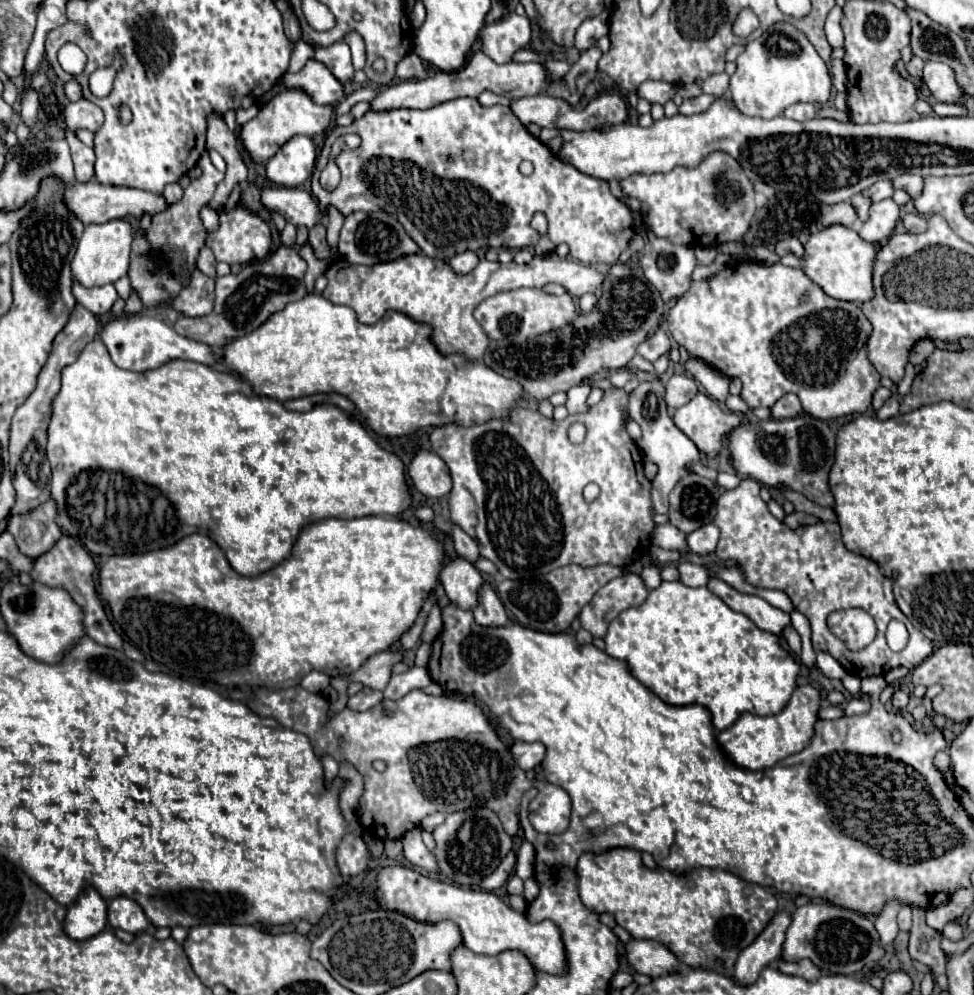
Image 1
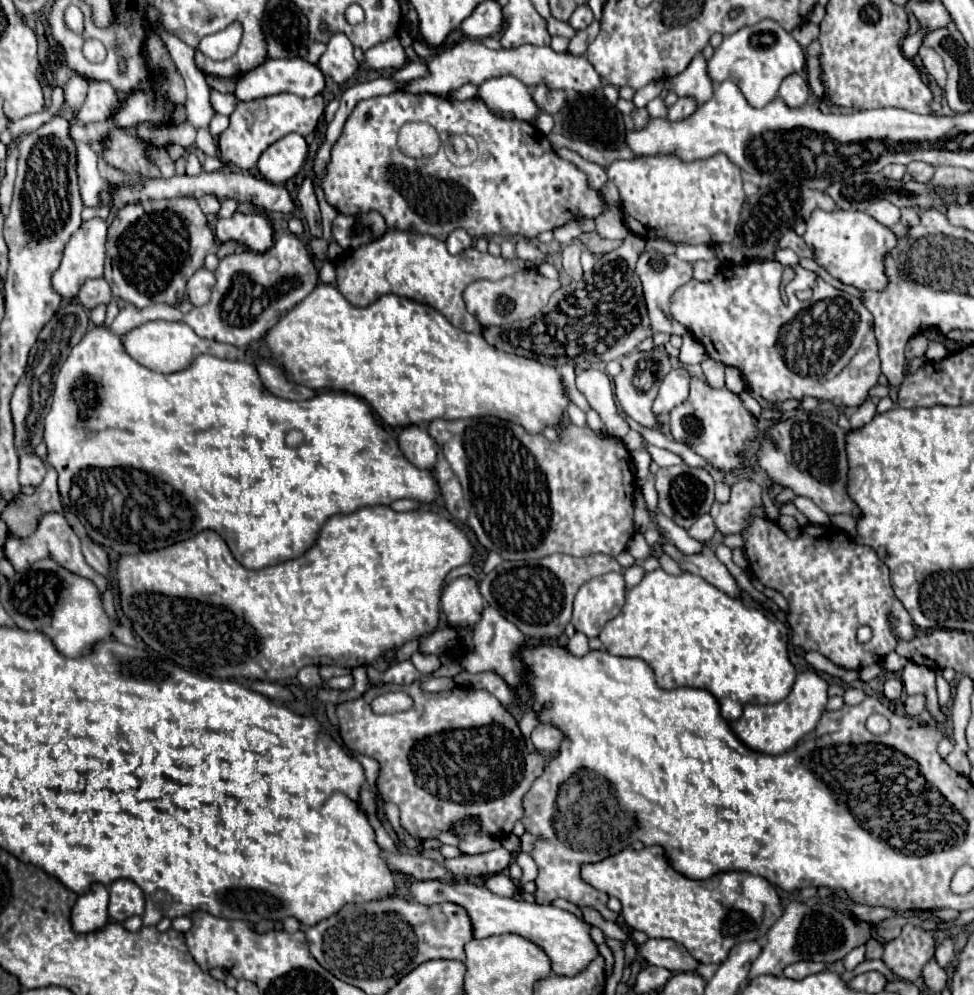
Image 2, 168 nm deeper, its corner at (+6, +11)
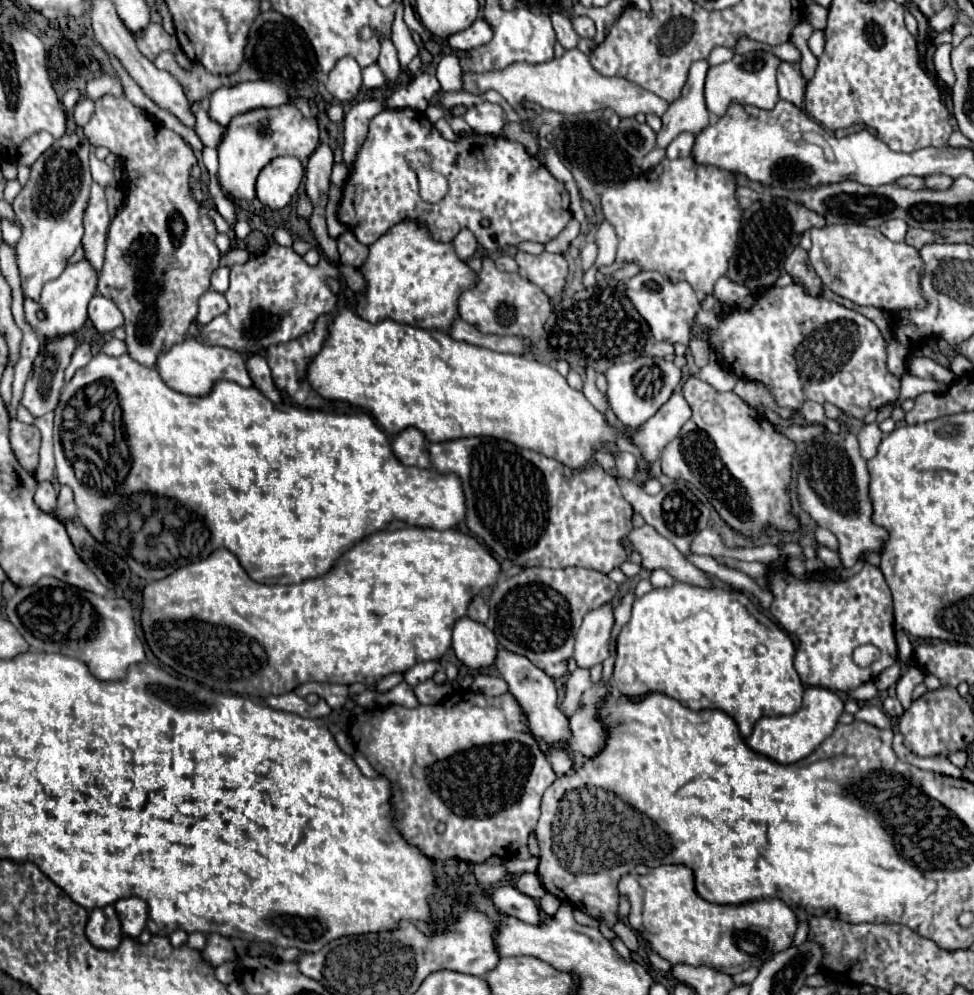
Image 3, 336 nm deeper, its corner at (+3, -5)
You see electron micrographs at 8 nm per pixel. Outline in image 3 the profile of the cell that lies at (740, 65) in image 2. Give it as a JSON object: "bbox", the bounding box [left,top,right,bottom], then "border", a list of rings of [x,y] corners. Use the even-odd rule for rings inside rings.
{"bbox":[705,52,779,116],"border":[[[751,52],[751,54],[735,54],[733,60],[719,64],[719,66],[711,66],[707,72],[707,82],[705,82],[705,104],[707,110],[715,116],[723,116],[729,108],[729,104],[737,102],[737,104],[751,104],[757,108],[765,108],[771,110],[777,100],[777,82],[775,82],[775,74],[777,74],[777,66],[779,66],[779,58],[769,54],[769,52]]]}

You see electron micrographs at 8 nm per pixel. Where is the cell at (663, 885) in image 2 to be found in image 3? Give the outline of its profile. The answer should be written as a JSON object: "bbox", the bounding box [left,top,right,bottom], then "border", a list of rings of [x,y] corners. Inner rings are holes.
{"bbox":[619,866,797,974],"border":[[[659,866],[659,868],[653,868],[647,876],[627,874],[619,882],[619,894],[625,894],[631,902],[631,914],[629,914],[631,928],[639,932],[639,936],[649,944],[651,950],[655,950],[661,958],[665,958],[673,966],[675,964],[709,966],[725,974],[739,974],[753,966],[759,968],[775,952],[787,950],[797,930],[795,912],[779,898],[755,900],[755,902],[747,902],[739,906],[711,904],[703,900],[695,890],[693,870],[687,866]]]}

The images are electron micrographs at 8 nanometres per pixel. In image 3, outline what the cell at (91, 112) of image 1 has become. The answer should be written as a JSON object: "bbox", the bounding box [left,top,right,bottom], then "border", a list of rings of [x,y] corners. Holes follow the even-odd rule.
{"bbox":[83,94,219,368],"border":[[[105,94],[95,100],[95,114],[83,128],[87,140],[95,146],[105,146],[123,160],[123,170],[127,172],[125,184],[125,206],[119,210],[109,226],[105,264],[99,276],[99,292],[111,298],[125,316],[127,332],[127,354],[147,366],[155,368],[157,356],[167,352],[171,346],[185,340],[189,324],[197,316],[197,300],[209,290],[211,272],[219,268],[219,250],[215,246],[217,228],[207,214],[207,206],[197,204],[189,188],[189,170],[197,164],[191,146],[173,130],[157,124],[147,116],[145,110],[131,104],[125,96]]]}

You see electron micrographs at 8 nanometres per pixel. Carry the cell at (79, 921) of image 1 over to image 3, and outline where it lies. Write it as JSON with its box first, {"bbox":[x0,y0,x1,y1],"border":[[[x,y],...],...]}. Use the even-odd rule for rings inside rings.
{"bbox":[85,906,123,950],"border":[[[113,906],[95,908],[89,916],[89,924],[87,924],[85,932],[89,936],[89,942],[95,948],[105,948],[105,950],[117,948],[123,938],[121,922],[119,922]]]}

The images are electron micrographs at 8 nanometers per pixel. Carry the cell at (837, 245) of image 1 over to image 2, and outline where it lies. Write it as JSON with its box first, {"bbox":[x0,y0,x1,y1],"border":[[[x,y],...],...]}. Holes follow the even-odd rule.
{"bbox":[804,208,896,290],"border":[[[840,208],[832,212],[814,210],[806,222],[804,242],[812,248],[814,260],[842,284],[850,284],[858,290],[882,290],[886,286],[882,260],[890,248],[894,248],[896,236],[866,212],[846,212]]]}

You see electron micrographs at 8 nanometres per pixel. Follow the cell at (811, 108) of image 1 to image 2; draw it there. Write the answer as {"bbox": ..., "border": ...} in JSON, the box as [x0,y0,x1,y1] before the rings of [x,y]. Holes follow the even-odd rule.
{"bbox":[778,74,810,108],"border":[[[800,74],[788,76],[788,78],[782,82],[778,96],[784,100],[786,106],[790,106],[790,108],[800,108],[800,106],[806,104],[806,100],[808,100],[808,96],[810,96],[808,82],[806,82]]]}

